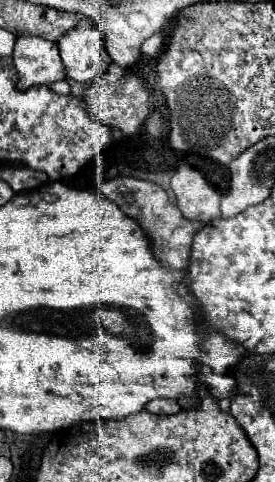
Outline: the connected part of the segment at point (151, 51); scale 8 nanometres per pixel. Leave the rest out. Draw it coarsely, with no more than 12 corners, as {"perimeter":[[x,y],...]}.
{"perimeter":[[164,34],[150,36],[140,50],[158,56],[164,48]]}

